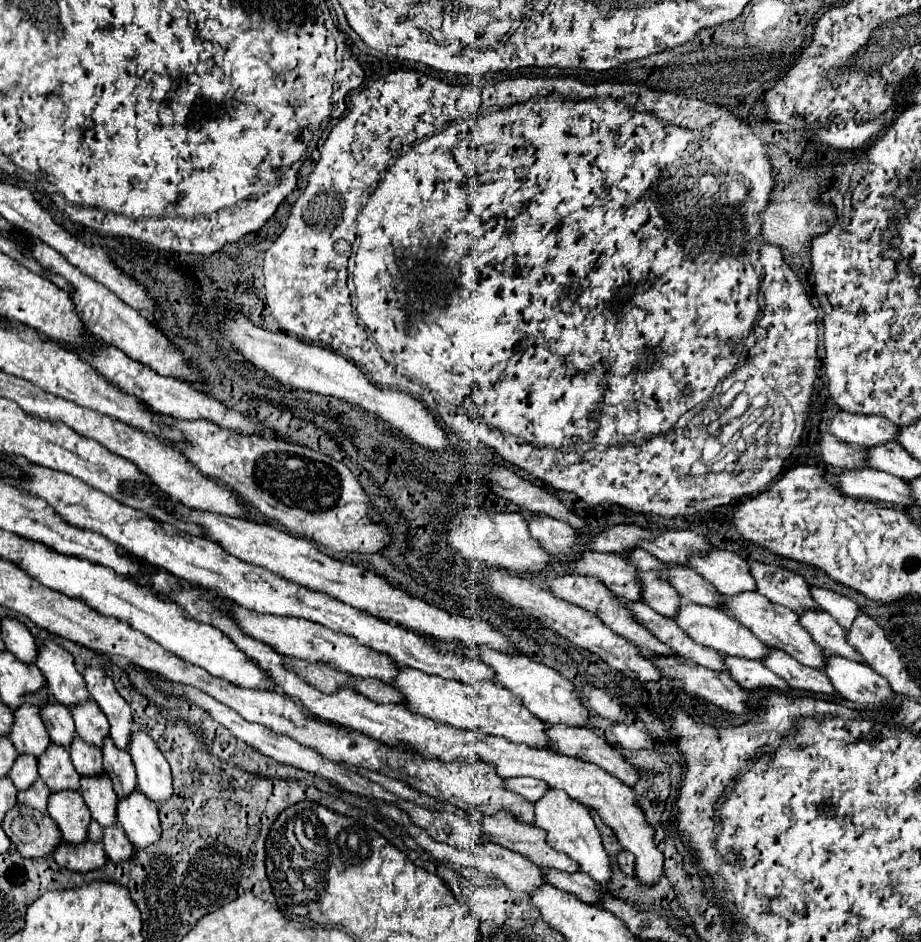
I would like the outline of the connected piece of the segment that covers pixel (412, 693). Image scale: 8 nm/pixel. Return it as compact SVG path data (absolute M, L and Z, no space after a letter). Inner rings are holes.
M400 667L400 675L396 677L396 683L392 683L392 687L406 697L408 709L418 711L418 715L430 717L434 721L440 721L458 729L472 729L472 731L482 731L486 735L504 737L512 743L524 743L534 749L552 747L546 735L548 725L536 719L536 715L532 715L522 705L522 701L514 697L508 689L496 687L492 681L464 685L460 681L448 681L436 675L424 675L422 671L416 671L410 667Z

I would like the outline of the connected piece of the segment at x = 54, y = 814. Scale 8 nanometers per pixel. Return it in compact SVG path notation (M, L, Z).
M56 791L48 797L48 815L56 821L60 833L68 843L80 843L88 837L90 811L78 791Z

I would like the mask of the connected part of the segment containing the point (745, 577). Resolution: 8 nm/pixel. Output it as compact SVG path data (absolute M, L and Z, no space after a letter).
M712 549L708 555L694 553L690 565L698 575L708 579L722 595L738 595L744 591L756 591L756 581L750 573L750 565L736 553L724 549Z

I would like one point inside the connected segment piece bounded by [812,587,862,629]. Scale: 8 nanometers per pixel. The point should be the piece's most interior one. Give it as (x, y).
(844, 610)

